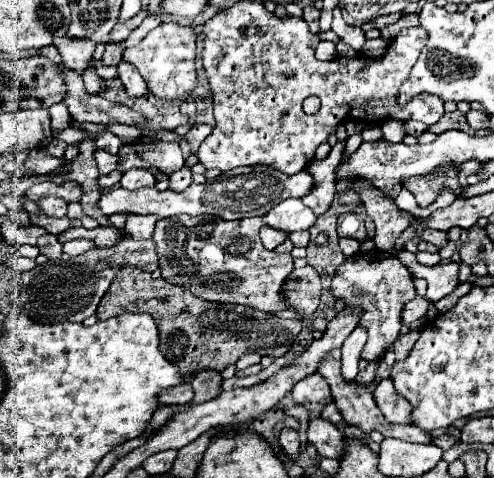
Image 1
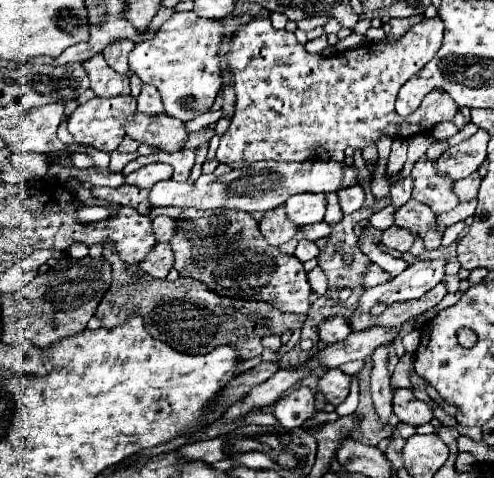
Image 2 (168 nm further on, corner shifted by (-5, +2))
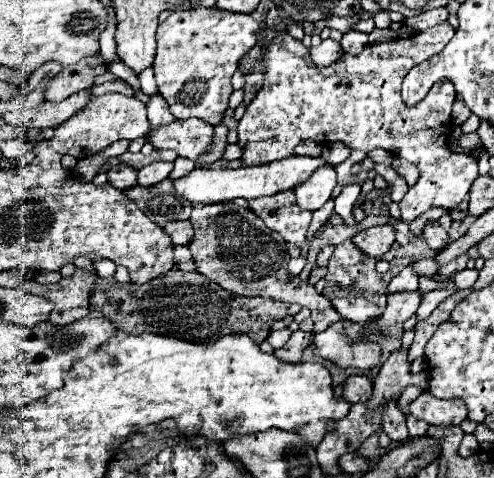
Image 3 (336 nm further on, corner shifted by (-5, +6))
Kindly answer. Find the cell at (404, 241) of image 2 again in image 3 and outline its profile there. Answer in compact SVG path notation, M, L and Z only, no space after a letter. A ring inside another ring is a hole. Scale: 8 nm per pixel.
M391 224L385 226L375 226L375 228L367 228L361 230L353 236L353 242L369 256L373 258L381 258L391 244L395 242L395 228Z

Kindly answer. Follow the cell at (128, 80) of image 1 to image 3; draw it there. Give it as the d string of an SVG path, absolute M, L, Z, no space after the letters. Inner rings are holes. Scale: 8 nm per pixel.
M159 94L149 96L147 102L147 118L151 122L151 126L161 126L161 124L169 124L173 122L173 114L169 112L169 106L165 104L165 98L161 98Z

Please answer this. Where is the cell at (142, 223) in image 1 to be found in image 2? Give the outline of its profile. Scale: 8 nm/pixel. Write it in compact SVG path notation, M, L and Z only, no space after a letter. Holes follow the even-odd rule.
M157 216L153 220L153 232L159 242L169 242L173 238L173 228L175 228L175 220L169 216Z

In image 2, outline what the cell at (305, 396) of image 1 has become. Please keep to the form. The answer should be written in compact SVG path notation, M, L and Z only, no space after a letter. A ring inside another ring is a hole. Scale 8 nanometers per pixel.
M339 368L327 370L319 378L319 386L317 386L317 390L323 392L325 400L331 402L333 406L339 406L349 396L349 388L351 388L351 376L343 374Z

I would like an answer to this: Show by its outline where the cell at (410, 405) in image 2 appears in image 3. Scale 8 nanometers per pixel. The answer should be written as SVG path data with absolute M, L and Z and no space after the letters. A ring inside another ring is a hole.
M423 392L419 398L411 402L409 414L413 414L419 420L425 420L427 424L449 426L461 424L467 418L467 408L465 404L461 404L461 400L441 400L431 396L429 392Z

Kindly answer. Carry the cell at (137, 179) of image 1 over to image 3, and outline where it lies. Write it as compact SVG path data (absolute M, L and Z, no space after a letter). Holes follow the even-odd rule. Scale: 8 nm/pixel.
M153 162L153 164L139 170L137 182L141 186L153 186L153 184L165 180L171 170L173 170L173 162Z

